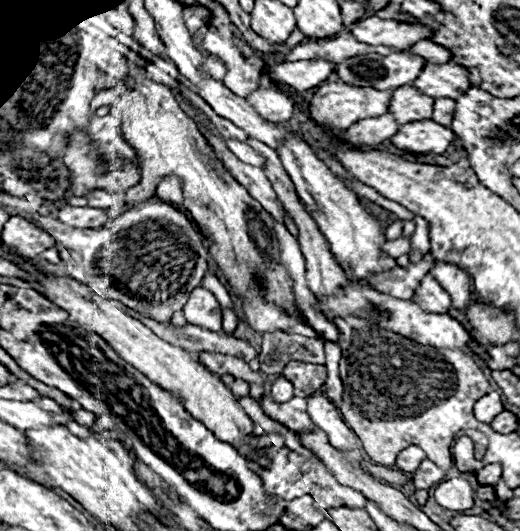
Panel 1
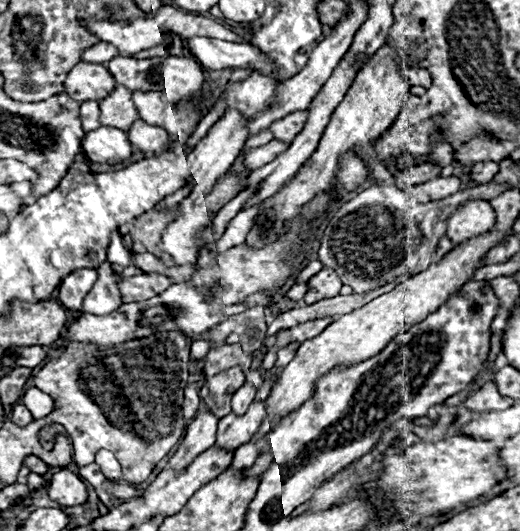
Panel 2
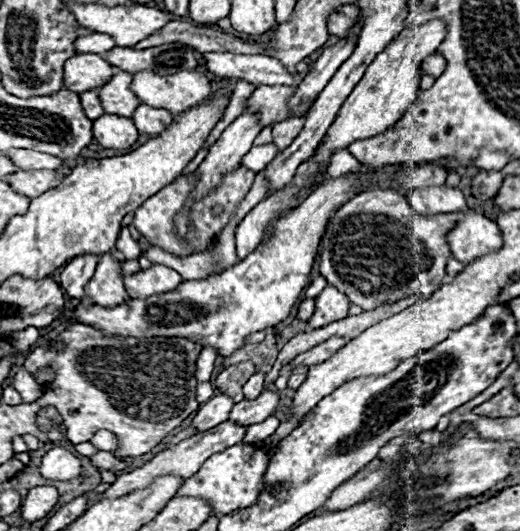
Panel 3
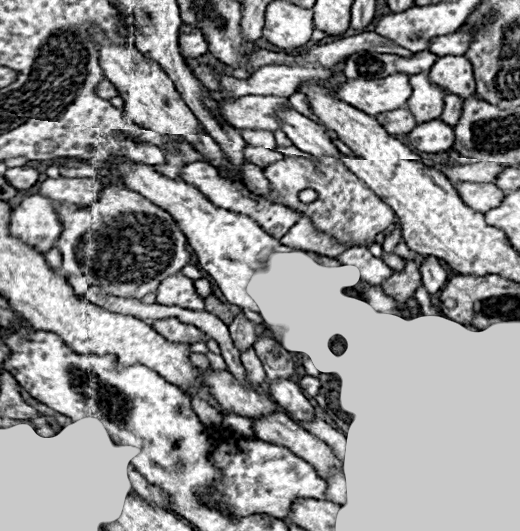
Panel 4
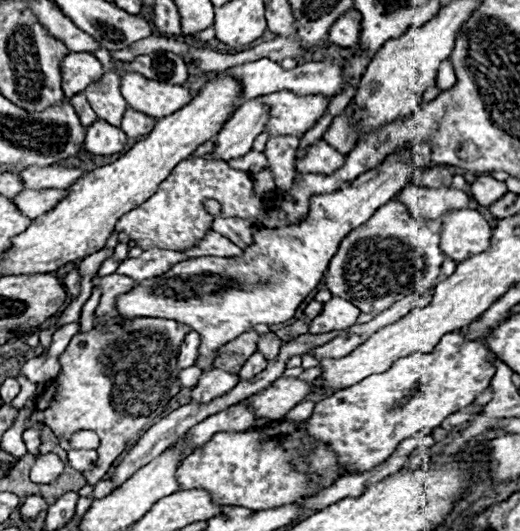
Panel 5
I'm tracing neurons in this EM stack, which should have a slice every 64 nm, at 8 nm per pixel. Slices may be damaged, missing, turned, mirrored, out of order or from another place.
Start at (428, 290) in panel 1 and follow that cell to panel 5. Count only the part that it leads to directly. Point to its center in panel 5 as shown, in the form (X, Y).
(113, 286)

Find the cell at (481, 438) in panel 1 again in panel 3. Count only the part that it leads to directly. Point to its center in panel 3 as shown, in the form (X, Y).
(46, 418)

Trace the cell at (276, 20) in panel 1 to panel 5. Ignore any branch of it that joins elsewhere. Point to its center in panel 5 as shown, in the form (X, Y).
(241, 21)

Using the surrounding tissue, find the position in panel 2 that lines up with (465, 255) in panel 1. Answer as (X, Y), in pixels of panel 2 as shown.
(69, 258)

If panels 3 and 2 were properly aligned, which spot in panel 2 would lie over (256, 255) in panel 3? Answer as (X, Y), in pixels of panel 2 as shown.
(248, 242)

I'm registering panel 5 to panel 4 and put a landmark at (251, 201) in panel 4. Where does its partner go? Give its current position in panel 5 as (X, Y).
(266, 213)

